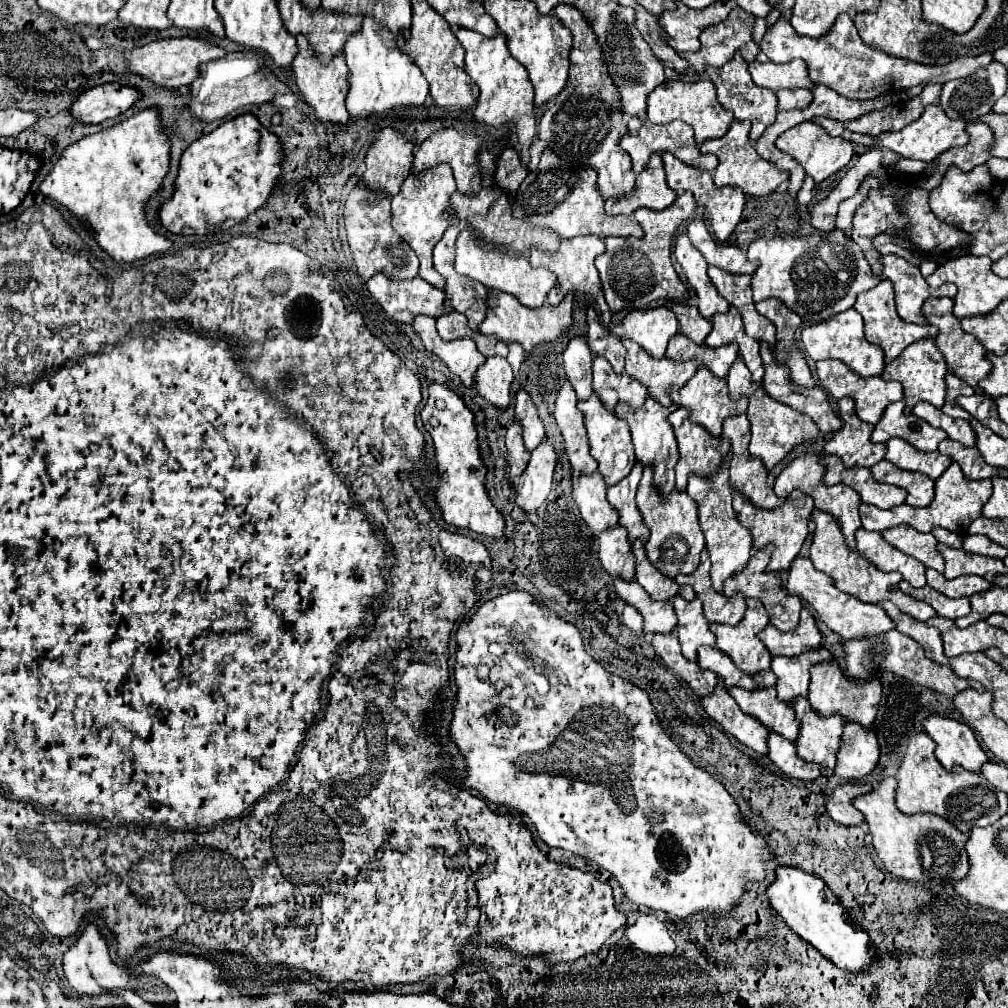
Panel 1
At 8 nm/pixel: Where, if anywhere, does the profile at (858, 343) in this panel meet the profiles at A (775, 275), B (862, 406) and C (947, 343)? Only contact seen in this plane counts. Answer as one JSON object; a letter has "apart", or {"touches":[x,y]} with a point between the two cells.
{"A":{"touches":[828,318]},"B":{"touches":[849,367]},"C":"apart"}

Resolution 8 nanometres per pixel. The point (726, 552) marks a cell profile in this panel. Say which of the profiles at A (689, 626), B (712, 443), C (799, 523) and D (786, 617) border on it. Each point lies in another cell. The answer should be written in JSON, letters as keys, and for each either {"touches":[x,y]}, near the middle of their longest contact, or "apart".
{"A":"apart","B":{"touches":[704,475]},"C":{"touches":[740,521]},"D":{"touches":[737,572]}}

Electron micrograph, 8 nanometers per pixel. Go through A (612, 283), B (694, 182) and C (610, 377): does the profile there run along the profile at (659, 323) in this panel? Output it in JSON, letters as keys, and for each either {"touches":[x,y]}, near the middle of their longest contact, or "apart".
{"A":{"touches":[645,309]},"B":"apart","C":"apart"}

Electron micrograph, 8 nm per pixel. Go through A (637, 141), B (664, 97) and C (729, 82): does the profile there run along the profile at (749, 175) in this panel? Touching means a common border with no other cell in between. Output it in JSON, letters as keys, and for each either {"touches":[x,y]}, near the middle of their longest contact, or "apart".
{"A":{"touches":[713,155]},"B":{"touches":[719,136]},"C":{"touches":[749,127]}}

